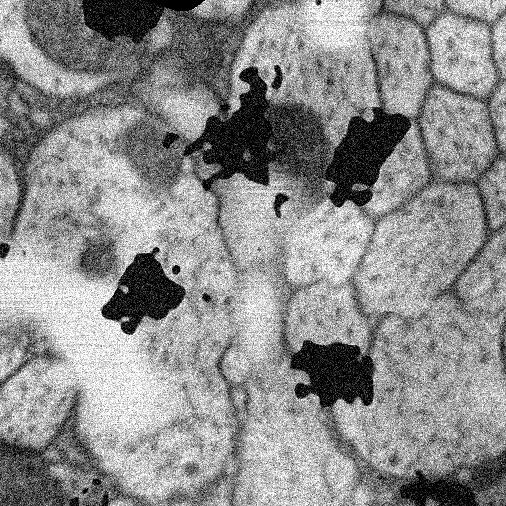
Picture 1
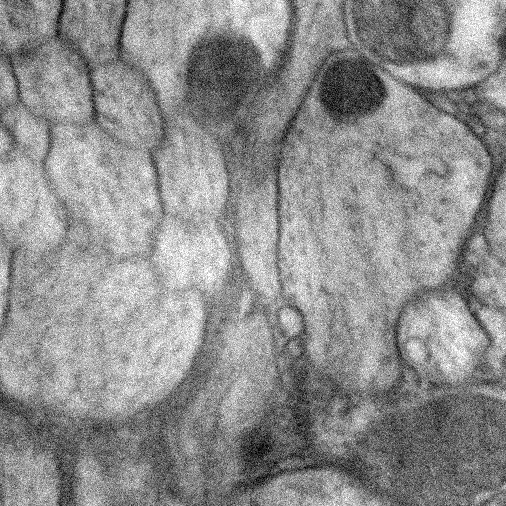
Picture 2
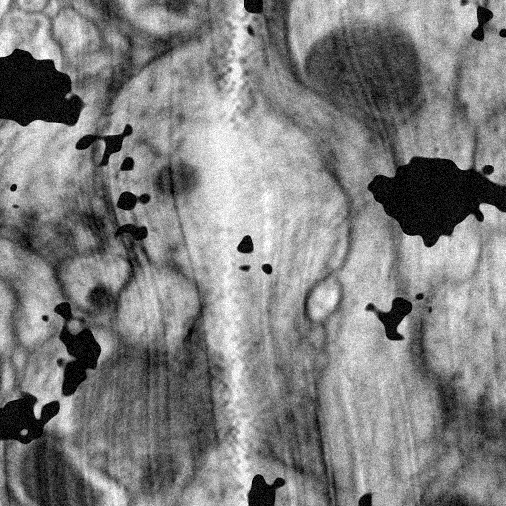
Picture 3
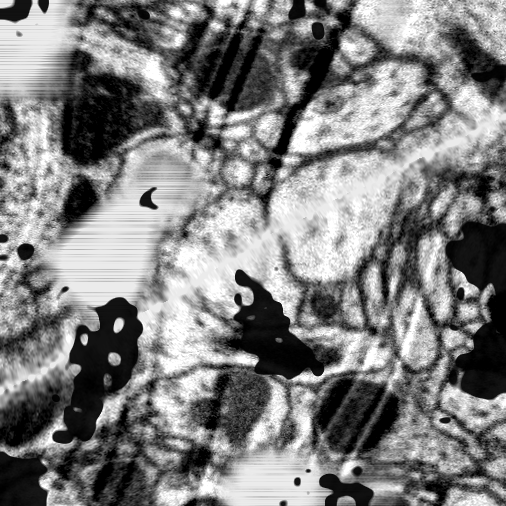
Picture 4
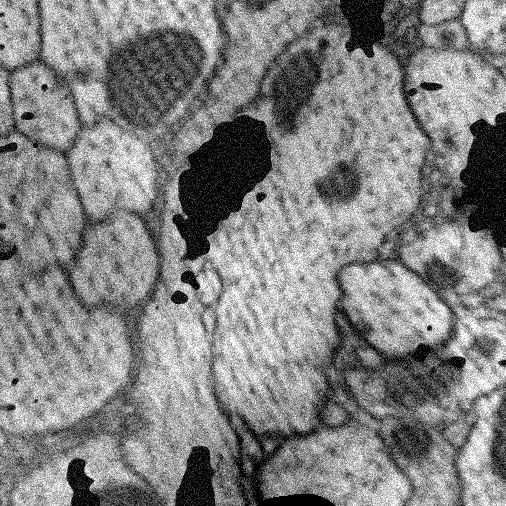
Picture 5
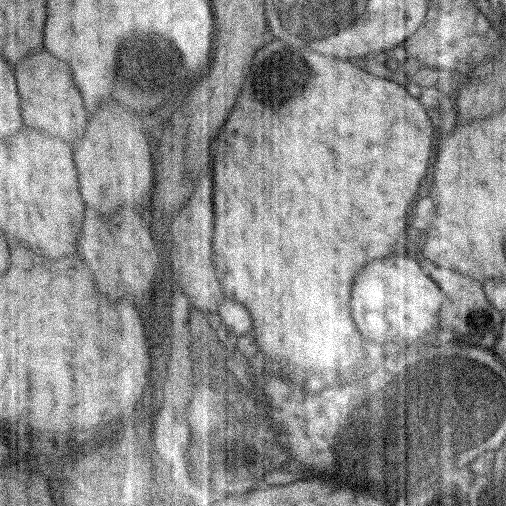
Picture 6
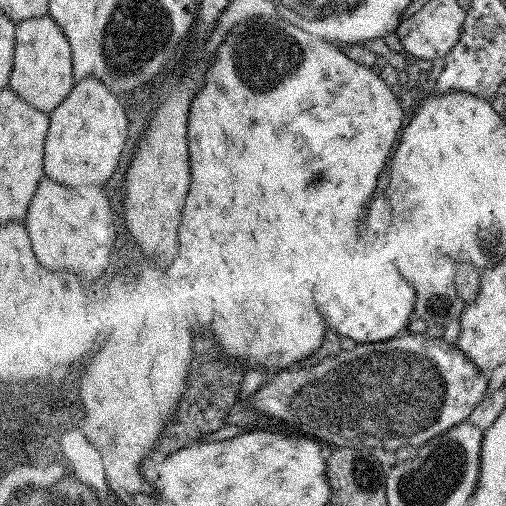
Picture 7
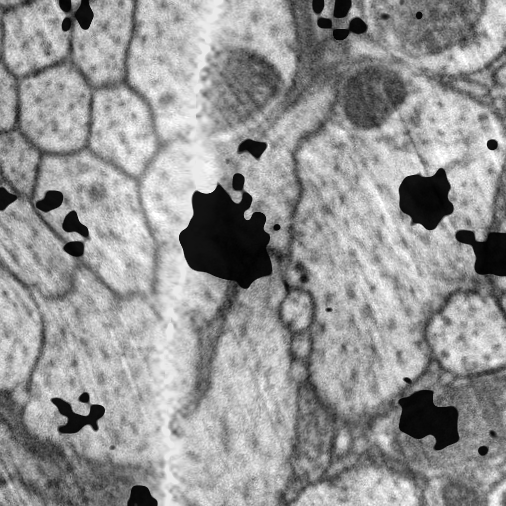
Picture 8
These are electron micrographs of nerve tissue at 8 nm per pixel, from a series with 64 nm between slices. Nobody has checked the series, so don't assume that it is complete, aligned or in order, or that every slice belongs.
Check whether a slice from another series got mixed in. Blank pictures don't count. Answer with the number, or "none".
4

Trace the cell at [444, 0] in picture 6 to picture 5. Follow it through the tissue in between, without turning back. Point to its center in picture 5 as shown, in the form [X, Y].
[444, 3]

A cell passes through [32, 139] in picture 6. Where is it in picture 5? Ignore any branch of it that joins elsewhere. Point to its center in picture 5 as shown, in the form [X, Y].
[26, 188]

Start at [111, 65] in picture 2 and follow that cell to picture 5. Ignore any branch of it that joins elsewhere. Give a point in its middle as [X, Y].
[44, 112]

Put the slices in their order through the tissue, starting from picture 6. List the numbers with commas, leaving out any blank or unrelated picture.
6, 2, 7, 8, 3, 1, 5

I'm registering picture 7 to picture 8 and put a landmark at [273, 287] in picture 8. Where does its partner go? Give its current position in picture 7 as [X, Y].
[159, 270]

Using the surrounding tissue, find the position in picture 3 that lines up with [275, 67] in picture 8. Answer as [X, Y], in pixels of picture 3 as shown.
[310, 46]

